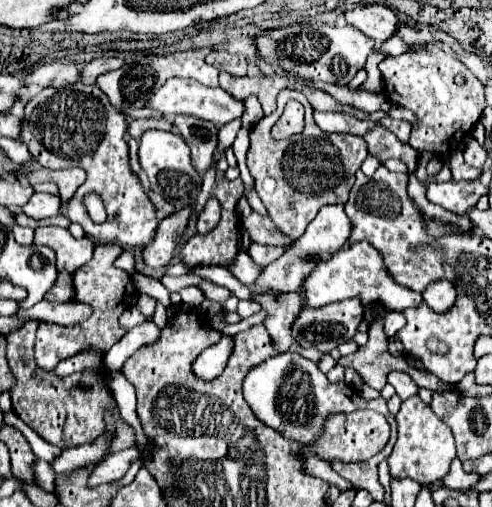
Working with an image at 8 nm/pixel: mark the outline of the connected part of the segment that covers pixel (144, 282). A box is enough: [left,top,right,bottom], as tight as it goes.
[132,269,171,307]

